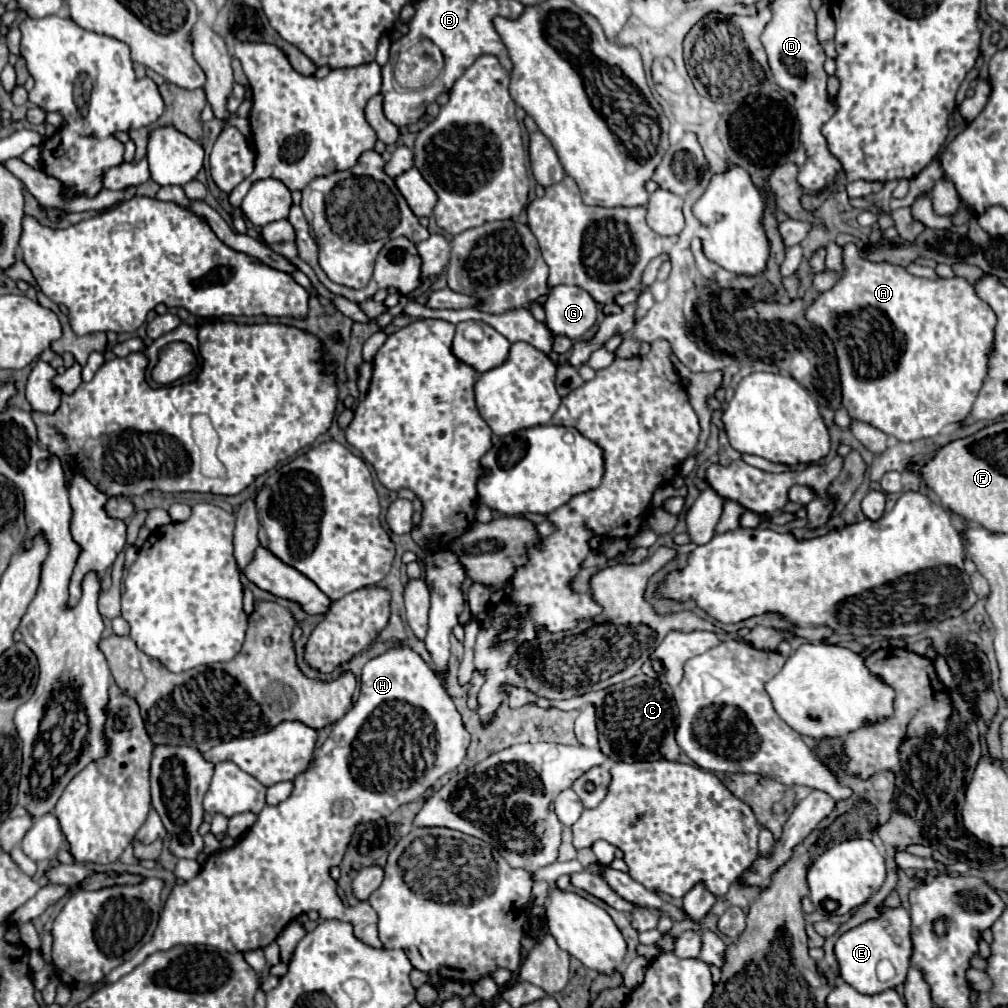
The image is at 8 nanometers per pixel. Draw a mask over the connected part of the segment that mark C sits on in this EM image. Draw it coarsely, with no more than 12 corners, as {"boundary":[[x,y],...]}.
{"boundary":[[646,674],[564,702],[504,686],[508,706],[592,702],[612,762],[676,762],[676,702]]}

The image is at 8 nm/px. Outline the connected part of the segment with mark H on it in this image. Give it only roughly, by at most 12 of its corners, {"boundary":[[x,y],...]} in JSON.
{"boundary":[[370,660],[292,794],[176,884],[152,942],[266,948],[310,910],[384,946],[330,868],[470,734],[436,672]]}

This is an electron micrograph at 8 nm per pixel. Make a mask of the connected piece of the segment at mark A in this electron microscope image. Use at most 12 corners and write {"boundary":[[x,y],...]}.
{"boundary":[[842,248],[804,316],[850,418],[962,422],[996,314],[964,278]]}

